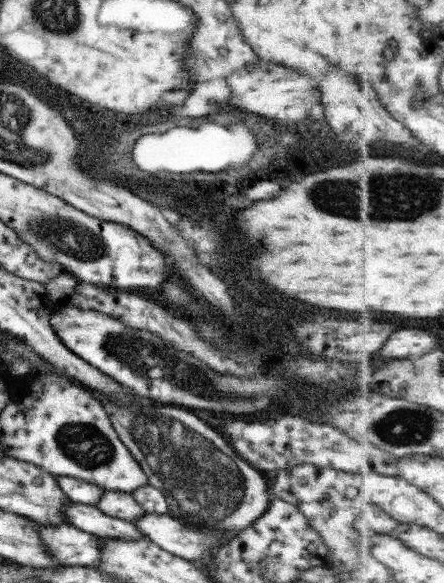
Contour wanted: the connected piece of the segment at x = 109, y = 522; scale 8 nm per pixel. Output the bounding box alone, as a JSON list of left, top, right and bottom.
[64,501,144,540]

